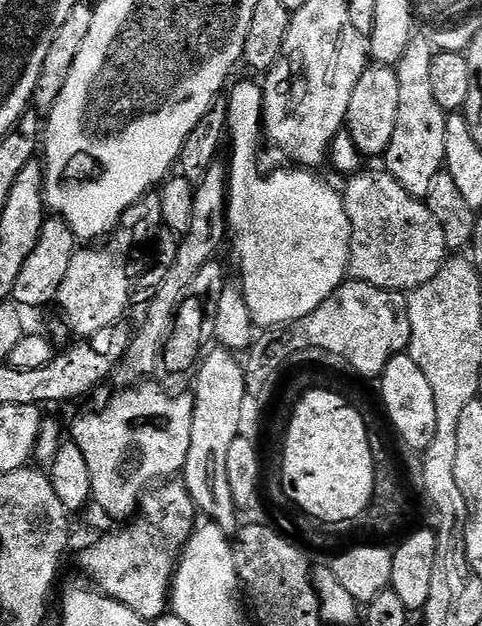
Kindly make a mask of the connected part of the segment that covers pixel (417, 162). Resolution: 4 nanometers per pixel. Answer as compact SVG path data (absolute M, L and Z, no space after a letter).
M415 35L408 47L404 47L404 55L400 55L396 66L400 79L400 111L396 111L396 131L392 131L392 143L384 154L385 172L394 176L411 197L419 199L425 198L432 179L443 172L446 163L444 127L448 115L432 95L431 68L435 52L429 36Z

